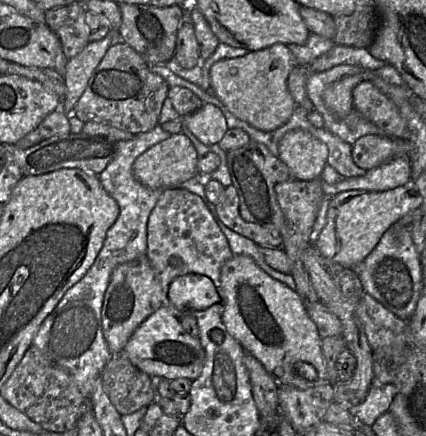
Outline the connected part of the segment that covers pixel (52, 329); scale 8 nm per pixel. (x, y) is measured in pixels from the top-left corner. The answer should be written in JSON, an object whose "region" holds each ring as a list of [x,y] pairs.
{"region":[[[157,124],[153,129],[145,133],[135,135],[133,139],[118,141],[114,159],[98,175],[98,179],[104,190],[117,202],[119,215],[115,223],[106,233],[104,244],[94,263],[84,277],[66,291],[54,310],[44,319],[36,333],[32,344],[56,366],[66,370],[72,377],[80,392],[88,399],[92,394],[96,379],[113,354],[104,338],[102,330],[102,304],[105,291],[109,284],[112,271],[120,264],[133,261],[147,255],[147,224],[149,216],[158,202],[164,189],[150,189],[135,180],[132,174],[134,161],[152,146],[168,139],[171,134]]]}

